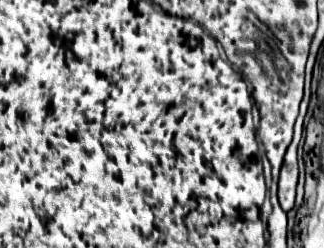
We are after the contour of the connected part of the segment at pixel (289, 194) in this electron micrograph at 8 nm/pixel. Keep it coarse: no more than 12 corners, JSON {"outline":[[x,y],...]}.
{"outline":[[298,139],[286,151],[278,181],[280,207],[294,207],[298,185]]}

